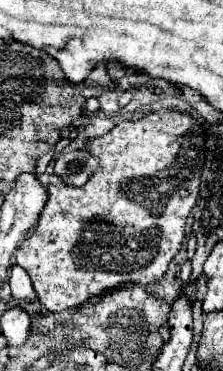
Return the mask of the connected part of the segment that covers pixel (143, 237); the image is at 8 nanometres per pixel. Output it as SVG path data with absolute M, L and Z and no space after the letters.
M160 110L142 120L120 122L108 134L86 142L84 150L98 158L98 168L84 186L68 186L50 176L48 202L34 234L16 250L18 264L28 272L40 304L50 312L78 308L104 290L124 286L148 286L158 282L170 260L184 244L184 228L198 200L200 176L206 152L206 130L190 114Z

